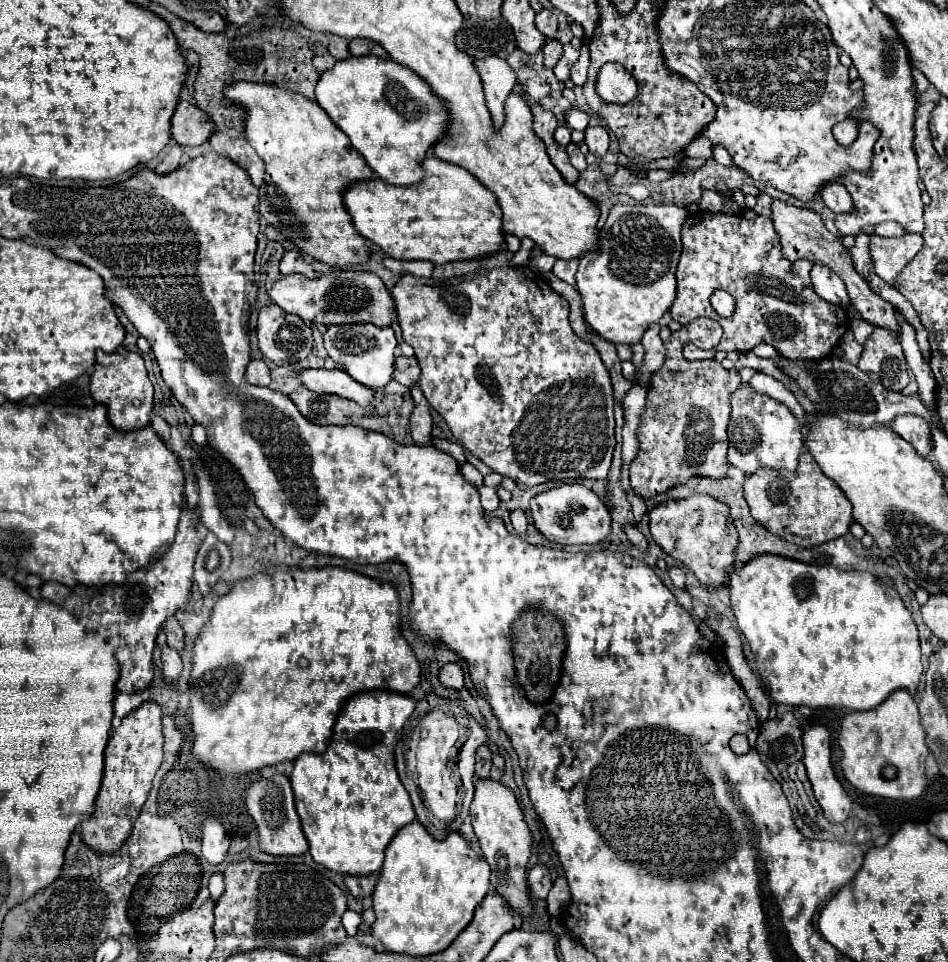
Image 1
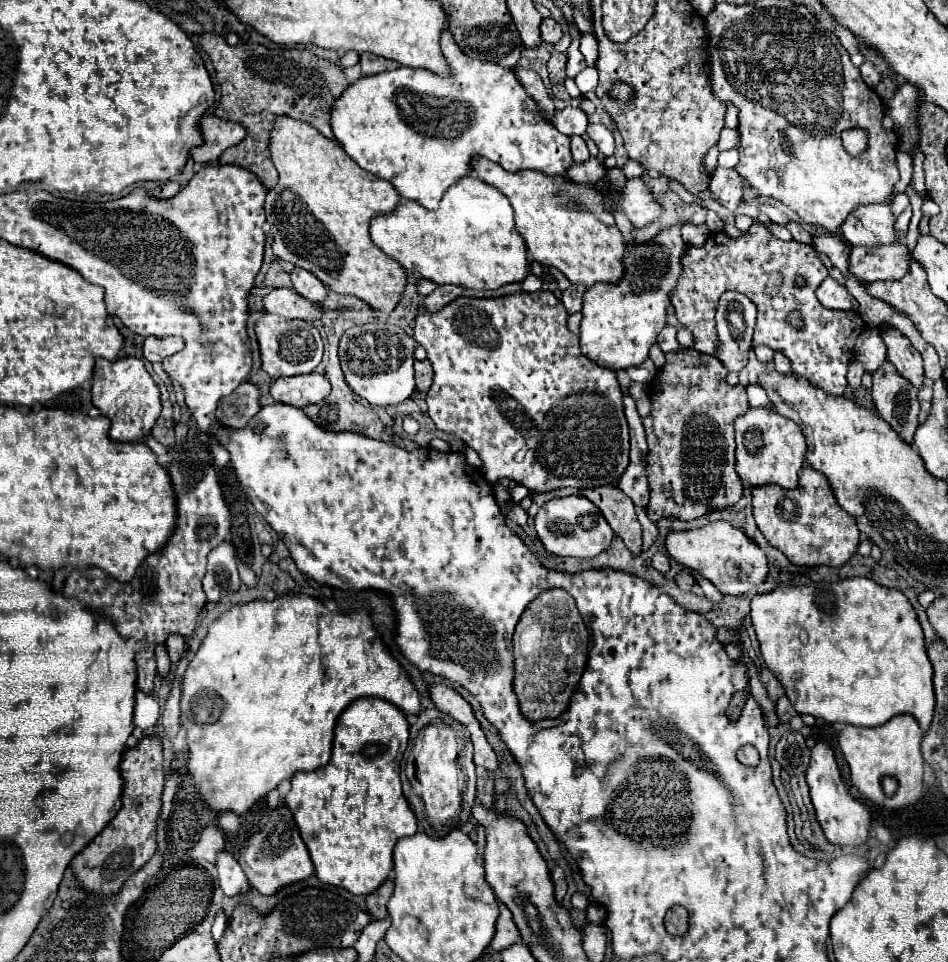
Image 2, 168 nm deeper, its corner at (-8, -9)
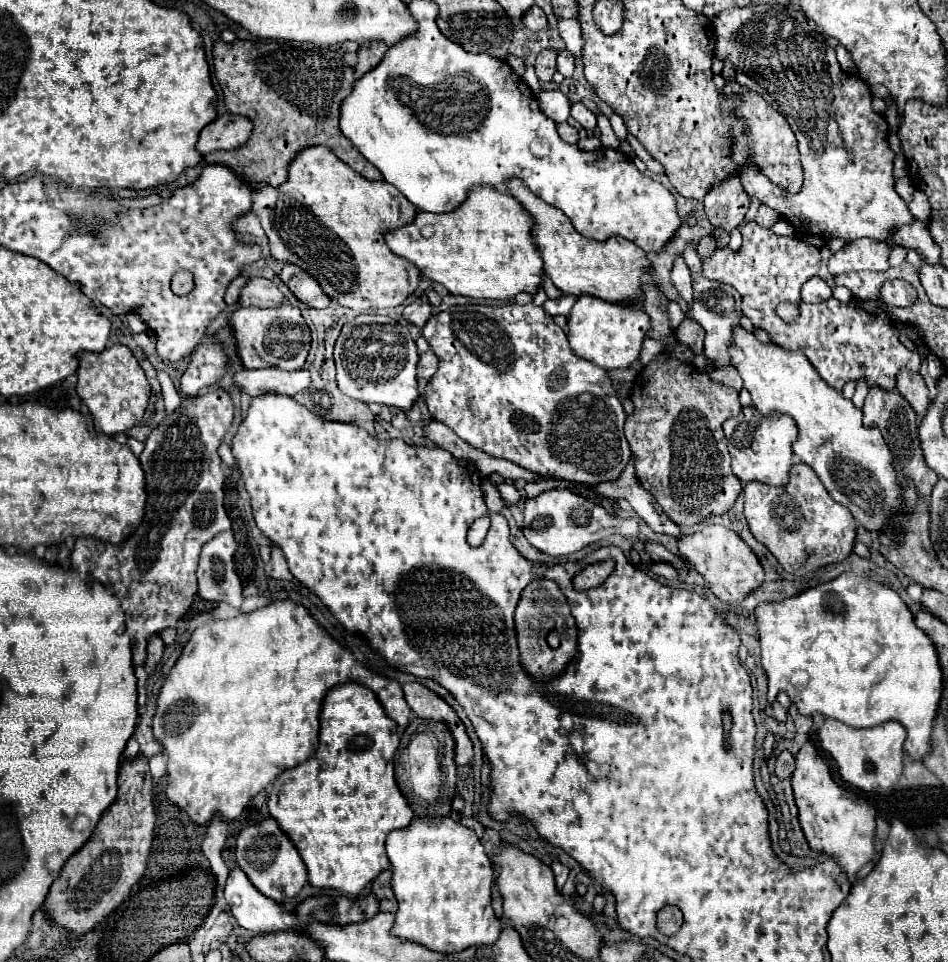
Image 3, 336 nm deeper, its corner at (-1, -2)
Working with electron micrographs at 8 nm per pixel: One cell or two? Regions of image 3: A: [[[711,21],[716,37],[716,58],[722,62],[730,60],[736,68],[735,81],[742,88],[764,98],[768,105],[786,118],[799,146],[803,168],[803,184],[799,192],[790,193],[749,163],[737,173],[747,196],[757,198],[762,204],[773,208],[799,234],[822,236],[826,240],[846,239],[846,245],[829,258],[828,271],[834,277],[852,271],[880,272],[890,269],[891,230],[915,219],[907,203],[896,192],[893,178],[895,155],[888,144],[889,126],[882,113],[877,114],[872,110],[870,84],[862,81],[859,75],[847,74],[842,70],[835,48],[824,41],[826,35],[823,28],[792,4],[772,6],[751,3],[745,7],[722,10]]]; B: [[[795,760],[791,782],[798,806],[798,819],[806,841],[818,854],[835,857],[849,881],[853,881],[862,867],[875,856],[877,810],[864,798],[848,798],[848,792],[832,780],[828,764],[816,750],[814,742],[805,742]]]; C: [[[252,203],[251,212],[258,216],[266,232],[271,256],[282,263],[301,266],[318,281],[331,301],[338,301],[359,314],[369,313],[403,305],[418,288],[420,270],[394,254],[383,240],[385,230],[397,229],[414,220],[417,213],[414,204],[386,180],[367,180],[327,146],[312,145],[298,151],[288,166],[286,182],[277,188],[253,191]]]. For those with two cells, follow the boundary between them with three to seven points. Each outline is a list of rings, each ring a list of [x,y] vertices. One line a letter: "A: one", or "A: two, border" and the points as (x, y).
A: two, border (888, 241), (864, 236), (847, 242)
B: one
C: one

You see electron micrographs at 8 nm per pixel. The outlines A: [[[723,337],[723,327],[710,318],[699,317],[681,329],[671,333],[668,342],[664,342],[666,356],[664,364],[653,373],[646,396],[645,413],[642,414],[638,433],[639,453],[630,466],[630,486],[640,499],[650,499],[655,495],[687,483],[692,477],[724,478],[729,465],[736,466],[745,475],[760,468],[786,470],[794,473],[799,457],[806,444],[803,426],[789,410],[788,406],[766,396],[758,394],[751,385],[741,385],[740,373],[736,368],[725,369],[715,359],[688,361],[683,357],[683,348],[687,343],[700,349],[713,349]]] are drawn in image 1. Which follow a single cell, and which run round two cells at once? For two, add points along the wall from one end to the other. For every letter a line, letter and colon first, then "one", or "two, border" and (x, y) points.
A: two, border (741, 385), (729, 397), (730, 412), (726, 427), (728, 442), (727, 461), (729, 464)

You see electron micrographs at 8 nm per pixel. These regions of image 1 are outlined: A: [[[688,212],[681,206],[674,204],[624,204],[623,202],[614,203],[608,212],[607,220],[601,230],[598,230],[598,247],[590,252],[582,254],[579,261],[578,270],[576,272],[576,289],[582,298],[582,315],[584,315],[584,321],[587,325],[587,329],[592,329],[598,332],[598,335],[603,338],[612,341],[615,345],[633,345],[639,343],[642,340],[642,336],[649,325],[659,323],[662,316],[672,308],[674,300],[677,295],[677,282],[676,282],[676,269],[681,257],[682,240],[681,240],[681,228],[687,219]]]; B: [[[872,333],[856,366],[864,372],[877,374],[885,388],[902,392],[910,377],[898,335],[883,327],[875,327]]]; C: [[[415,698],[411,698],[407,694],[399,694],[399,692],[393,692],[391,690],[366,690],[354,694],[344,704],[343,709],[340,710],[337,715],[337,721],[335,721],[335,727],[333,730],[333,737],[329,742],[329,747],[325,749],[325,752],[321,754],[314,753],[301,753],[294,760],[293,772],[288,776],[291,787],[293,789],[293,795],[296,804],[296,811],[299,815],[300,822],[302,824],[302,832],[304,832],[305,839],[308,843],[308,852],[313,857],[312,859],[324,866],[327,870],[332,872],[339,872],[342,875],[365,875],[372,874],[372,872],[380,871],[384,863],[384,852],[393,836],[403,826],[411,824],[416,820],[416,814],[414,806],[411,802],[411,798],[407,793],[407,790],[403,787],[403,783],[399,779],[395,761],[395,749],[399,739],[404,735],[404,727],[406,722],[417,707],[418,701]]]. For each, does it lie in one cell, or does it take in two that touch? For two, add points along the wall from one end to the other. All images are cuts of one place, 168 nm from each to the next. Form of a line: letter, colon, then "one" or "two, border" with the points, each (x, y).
A: one
B: one
C: one

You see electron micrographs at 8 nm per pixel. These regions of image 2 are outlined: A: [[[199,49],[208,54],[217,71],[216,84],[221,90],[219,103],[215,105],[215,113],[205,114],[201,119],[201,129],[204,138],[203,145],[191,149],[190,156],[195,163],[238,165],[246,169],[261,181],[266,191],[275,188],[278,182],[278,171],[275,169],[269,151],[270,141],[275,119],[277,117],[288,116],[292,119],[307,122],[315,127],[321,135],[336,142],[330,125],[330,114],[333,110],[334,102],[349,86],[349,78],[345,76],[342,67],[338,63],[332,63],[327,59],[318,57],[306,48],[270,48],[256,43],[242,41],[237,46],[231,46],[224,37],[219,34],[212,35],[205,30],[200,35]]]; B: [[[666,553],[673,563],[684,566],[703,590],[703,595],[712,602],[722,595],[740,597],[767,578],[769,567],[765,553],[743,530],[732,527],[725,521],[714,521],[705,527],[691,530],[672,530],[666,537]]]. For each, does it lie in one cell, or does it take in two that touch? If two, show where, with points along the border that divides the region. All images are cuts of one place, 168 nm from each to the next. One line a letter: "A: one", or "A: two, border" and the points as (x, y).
A: two, border (214, 114), (238, 122), (246, 132), (244, 138), (228, 148), (217, 162)
B: two, border (689, 571), (694, 569), (700, 573), (722, 594)

